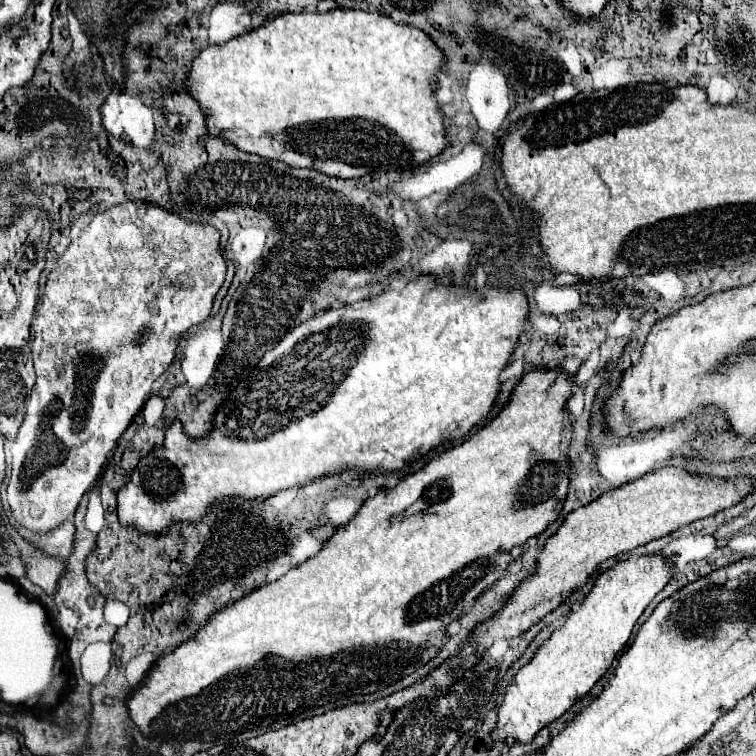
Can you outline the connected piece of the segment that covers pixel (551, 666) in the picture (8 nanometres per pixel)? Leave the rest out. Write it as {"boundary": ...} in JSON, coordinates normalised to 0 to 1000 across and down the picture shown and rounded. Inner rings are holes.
{"boundary":[[[873,733],[836,735],[794,759],[765,807],[759,807],[746,828],[709,860],[704,876],[685,886],[680,902],[669,913],[659,942],[659,963],[651,976],[664,981],[701,981],[720,960],[738,952],[751,937],[767,929],[804,889],[815,865],[831,849],[841,820],[886,770],[889,759],[892,751],[886,741]]]}

